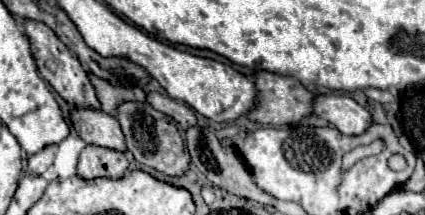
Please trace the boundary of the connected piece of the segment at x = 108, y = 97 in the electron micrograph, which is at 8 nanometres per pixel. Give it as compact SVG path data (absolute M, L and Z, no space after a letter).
M89 73L89 79L91 79L91 85L95 87L97 99L105 113L111 113L111 115L117 113L117 105L121 101L141 101L141 103L145 101L145 93L139 87L115 87L91 73Z

